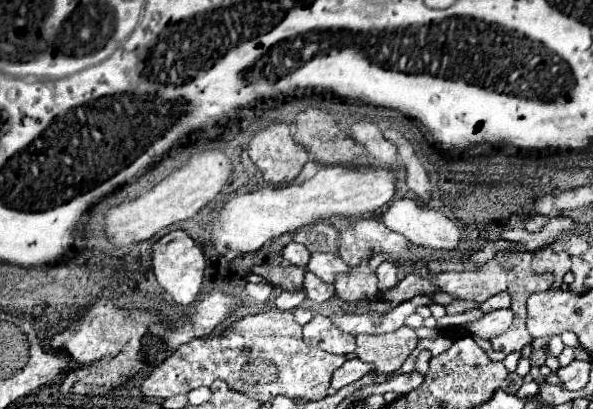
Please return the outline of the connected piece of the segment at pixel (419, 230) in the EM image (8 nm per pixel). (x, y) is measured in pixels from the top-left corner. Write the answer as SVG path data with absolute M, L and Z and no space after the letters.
M396 200L390 204L382 222L390 230L410 238L412 244L434 250L454 250L460 244L460 228L442 212L426 210L416 200Z

